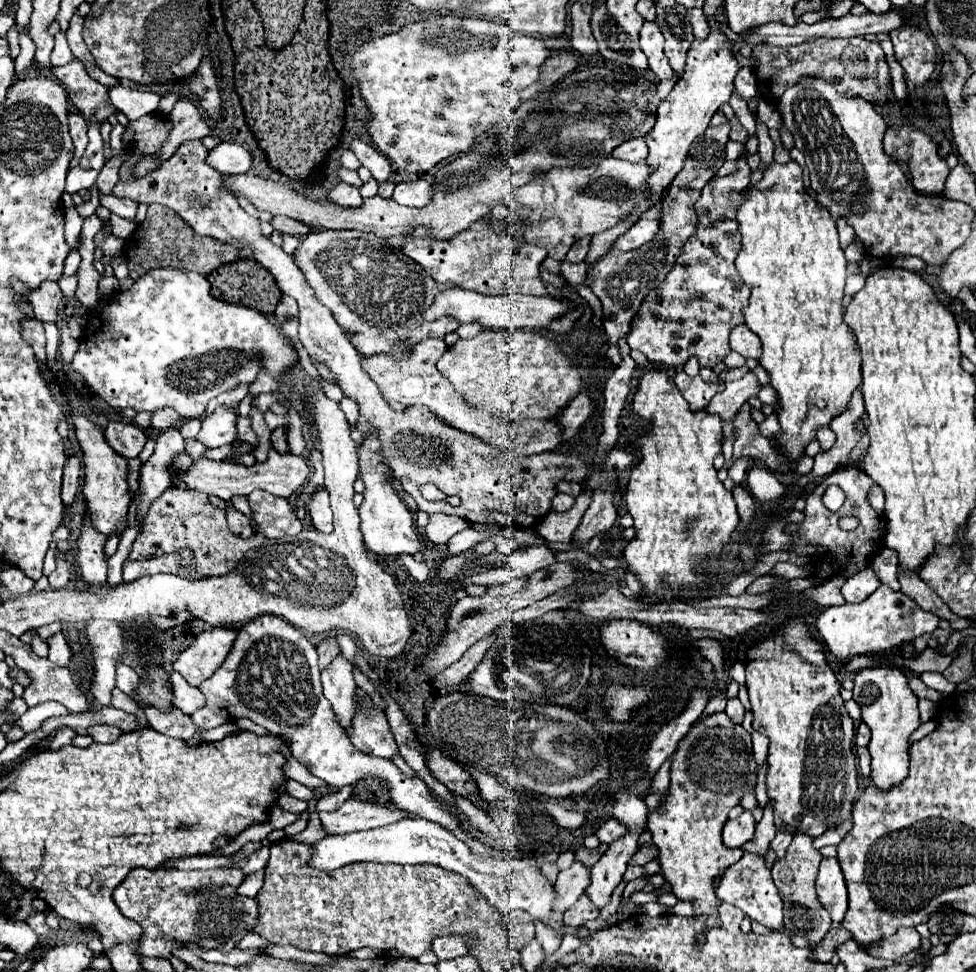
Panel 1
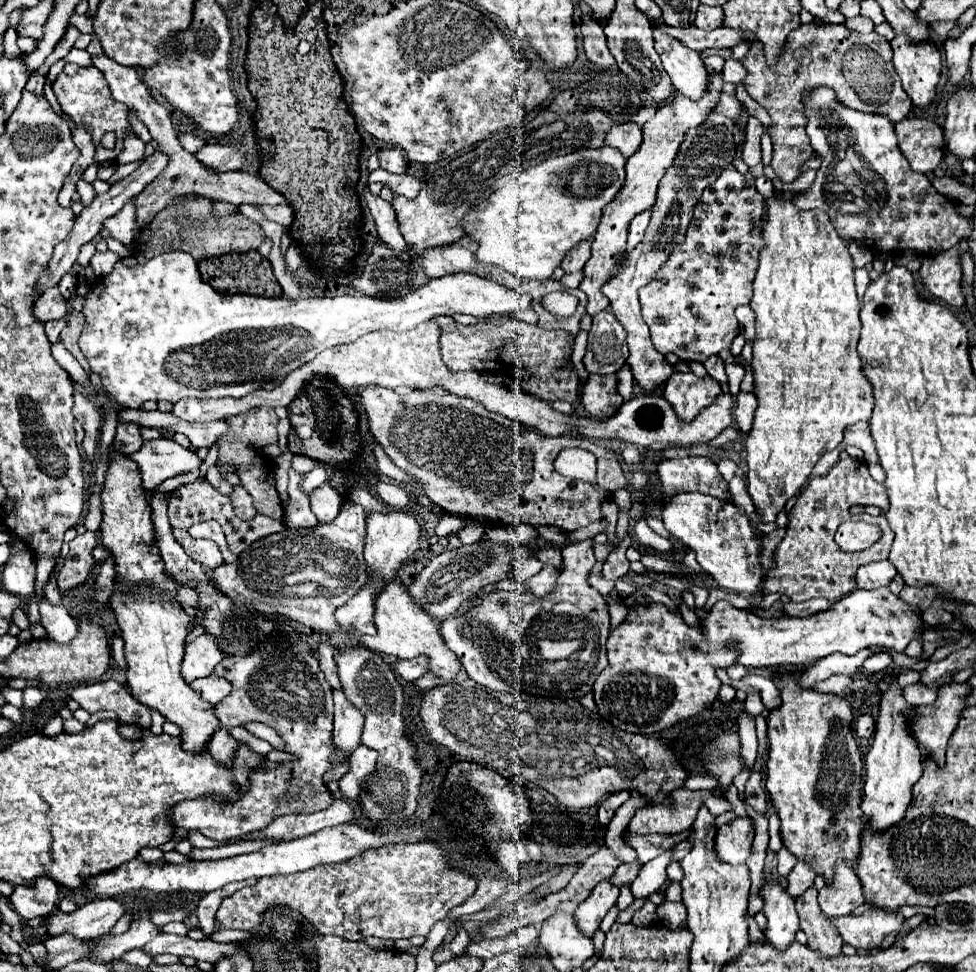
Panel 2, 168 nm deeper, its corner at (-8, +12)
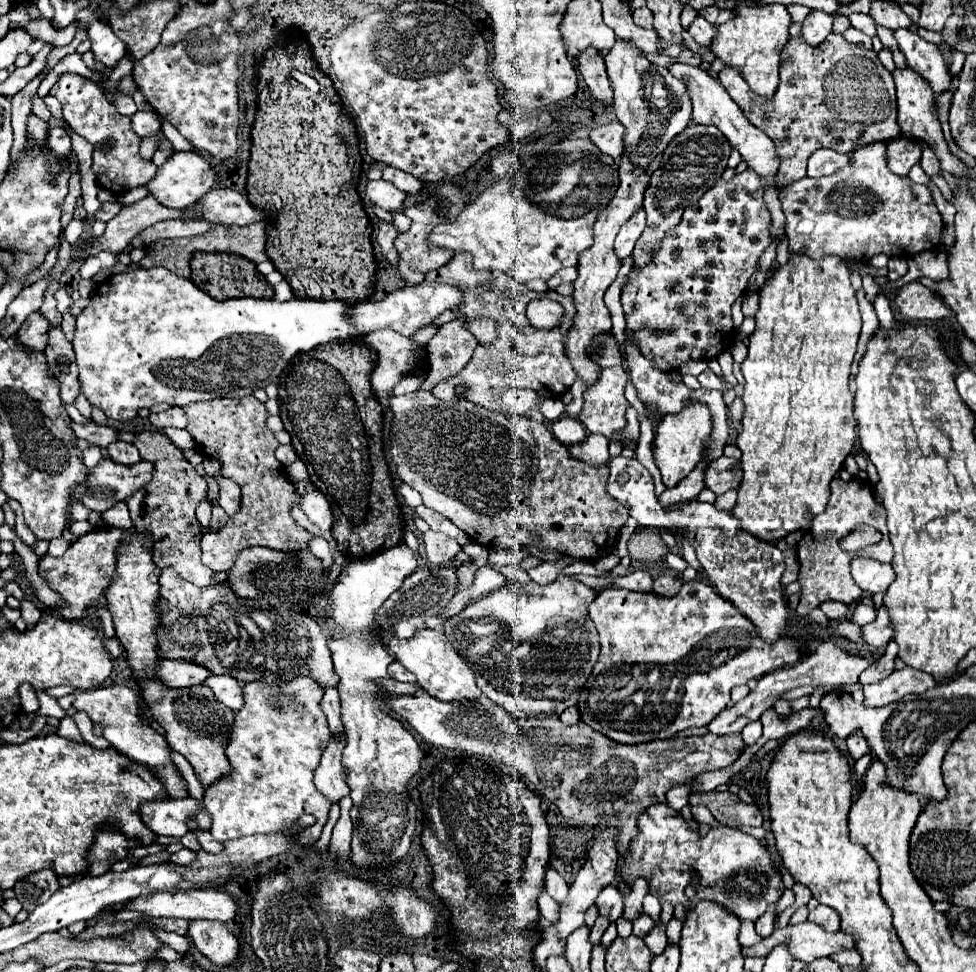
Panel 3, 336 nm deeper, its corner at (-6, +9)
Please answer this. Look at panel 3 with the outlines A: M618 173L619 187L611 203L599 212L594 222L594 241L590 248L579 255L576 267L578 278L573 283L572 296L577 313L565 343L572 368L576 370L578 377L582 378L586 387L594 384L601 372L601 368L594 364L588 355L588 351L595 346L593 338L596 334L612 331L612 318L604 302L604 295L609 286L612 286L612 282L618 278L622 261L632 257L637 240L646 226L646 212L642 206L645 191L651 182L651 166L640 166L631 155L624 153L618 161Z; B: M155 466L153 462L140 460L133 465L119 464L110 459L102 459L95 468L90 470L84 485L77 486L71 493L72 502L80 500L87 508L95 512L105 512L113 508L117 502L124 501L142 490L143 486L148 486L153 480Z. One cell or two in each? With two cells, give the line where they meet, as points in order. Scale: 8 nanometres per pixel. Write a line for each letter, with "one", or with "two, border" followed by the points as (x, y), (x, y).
A: two, border (641, 206), (618, 230), (614, 239), (614, 252), (622, 260)
B: one

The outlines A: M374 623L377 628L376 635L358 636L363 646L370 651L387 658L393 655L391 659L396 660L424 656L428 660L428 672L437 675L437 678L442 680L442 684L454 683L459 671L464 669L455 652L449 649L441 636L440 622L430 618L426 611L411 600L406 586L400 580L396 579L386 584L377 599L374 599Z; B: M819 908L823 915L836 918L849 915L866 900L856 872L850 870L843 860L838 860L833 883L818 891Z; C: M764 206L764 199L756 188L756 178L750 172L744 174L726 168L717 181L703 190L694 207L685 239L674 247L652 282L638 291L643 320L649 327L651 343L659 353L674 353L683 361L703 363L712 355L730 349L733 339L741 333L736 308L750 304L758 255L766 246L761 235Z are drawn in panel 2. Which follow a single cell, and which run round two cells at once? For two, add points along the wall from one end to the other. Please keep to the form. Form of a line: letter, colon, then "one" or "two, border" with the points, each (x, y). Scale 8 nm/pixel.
A: one
B: one
C: one

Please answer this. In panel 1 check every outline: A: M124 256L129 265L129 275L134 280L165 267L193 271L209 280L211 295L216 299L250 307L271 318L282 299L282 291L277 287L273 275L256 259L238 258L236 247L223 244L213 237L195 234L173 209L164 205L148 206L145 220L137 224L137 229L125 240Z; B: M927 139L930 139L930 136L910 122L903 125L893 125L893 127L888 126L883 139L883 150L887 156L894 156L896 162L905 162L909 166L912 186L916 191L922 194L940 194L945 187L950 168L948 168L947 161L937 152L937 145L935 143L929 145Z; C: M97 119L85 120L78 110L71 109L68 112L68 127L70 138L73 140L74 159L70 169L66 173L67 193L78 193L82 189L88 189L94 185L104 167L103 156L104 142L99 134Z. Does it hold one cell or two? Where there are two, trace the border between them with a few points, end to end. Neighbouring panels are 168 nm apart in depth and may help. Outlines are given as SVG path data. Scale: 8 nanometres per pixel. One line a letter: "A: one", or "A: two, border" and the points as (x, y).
A: two, border (238, 258), (221, 264), (206, 278)
B: one
C: two, border (88, 120), (86, 146), (81, 153), (80, 159), (70, 168)

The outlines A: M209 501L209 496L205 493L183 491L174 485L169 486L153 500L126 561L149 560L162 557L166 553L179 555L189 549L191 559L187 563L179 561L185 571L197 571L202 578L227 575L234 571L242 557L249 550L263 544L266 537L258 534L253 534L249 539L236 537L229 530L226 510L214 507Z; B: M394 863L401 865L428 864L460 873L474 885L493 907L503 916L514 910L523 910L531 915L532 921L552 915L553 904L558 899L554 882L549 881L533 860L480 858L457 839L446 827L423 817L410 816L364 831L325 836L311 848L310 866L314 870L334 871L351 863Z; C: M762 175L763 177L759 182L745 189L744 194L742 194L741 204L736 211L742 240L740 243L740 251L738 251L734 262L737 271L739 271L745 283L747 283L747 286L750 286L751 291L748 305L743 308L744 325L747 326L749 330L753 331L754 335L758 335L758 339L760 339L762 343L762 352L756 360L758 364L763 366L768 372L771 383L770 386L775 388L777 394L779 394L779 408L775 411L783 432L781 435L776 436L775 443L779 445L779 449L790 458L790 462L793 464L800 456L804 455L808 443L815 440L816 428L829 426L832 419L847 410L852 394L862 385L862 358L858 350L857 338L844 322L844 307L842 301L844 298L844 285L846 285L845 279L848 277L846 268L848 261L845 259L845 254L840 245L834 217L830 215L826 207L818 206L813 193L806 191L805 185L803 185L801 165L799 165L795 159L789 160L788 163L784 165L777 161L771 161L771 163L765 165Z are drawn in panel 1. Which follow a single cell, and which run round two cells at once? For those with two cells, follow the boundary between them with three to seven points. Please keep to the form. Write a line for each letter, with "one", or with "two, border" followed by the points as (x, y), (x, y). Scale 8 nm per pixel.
A: one
B: one
C: one

